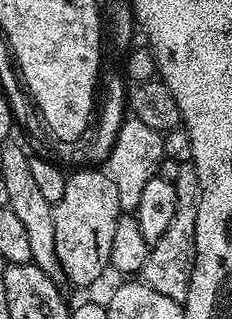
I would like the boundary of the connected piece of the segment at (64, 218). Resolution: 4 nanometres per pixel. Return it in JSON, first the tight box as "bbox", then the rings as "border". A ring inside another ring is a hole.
{"bbox":[53,166,123,288],"border":[[[81,166],[78,172],[65,177],[63,198],[53,205],[55,222],[55,254],[59,258],[62,277],[77,288],[93,284],[109,268],[111,241],[115,234],[115,222],[123,214],[119,206],[119,194],[108,171],[97,166]]]}

